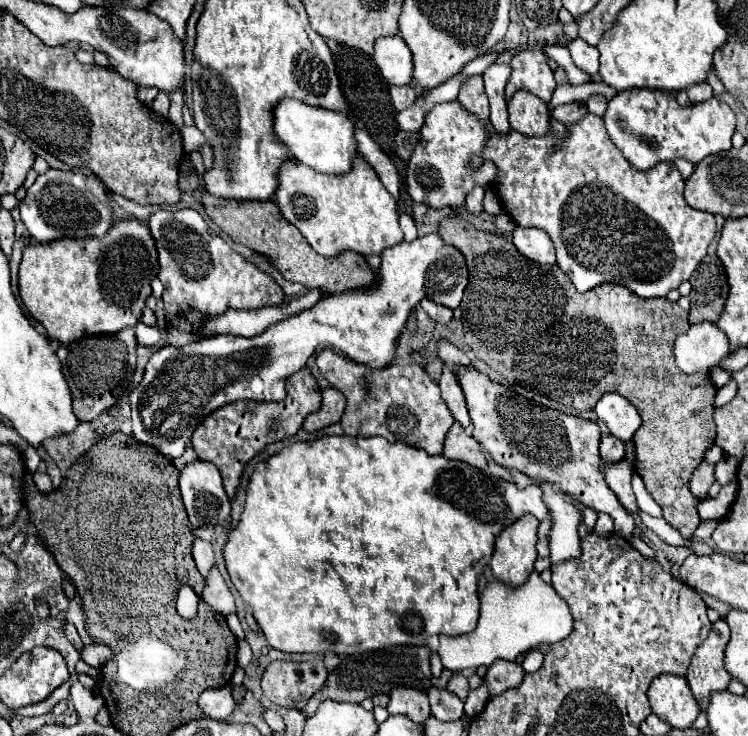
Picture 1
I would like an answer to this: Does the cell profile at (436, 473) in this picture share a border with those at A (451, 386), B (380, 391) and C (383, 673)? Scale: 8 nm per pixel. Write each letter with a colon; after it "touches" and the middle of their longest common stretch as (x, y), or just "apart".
A: apart
B: touches (394, 442)
C: touches (384, 648)

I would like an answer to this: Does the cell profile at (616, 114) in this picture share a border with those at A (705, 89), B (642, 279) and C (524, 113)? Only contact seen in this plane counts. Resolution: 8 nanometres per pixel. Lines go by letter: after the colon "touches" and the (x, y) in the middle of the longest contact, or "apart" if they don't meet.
A: touches (702, 101)
B: touches (623, 154)
C: apart

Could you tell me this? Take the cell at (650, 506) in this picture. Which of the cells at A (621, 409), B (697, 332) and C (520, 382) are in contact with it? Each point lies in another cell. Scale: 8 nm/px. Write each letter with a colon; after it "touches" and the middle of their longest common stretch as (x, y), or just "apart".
A: apart
B: apart
C: touches (649, 493)

